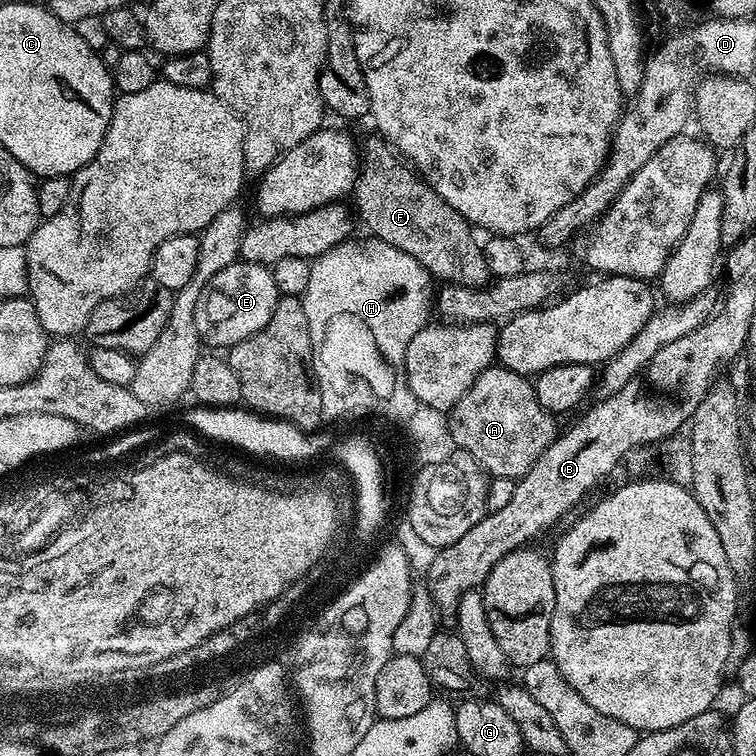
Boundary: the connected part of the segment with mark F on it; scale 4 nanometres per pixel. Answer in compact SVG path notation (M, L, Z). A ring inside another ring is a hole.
M375 138L362 144L360 175L356 178L354 212L360 220L373 232L375 239L381 244L394 246L400 252L410 254L422 262L422 266L437 281L444 284L461 284L467 288L483 288L489 283L490 273L486 266L484 249L472 237L473 229L458 210L450 205L431 188L401 157L395 148L383 138Z

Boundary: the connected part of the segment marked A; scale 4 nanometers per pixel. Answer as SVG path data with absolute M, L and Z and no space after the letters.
M499 366L482 370L474 386L450 409L453 445L461 452L469 452L493 477L523 478L556 439L556 420L538 402L536 385L529 377Z

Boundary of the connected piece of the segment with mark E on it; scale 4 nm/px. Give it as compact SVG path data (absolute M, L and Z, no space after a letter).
M237 262L226 266L226 270L218 270L196 307L196 325L201 341L212 347L209 349L227 350L258 334L266 322L270 322L270 314L274 314L274 306L278 306L281 295L271 267Z

